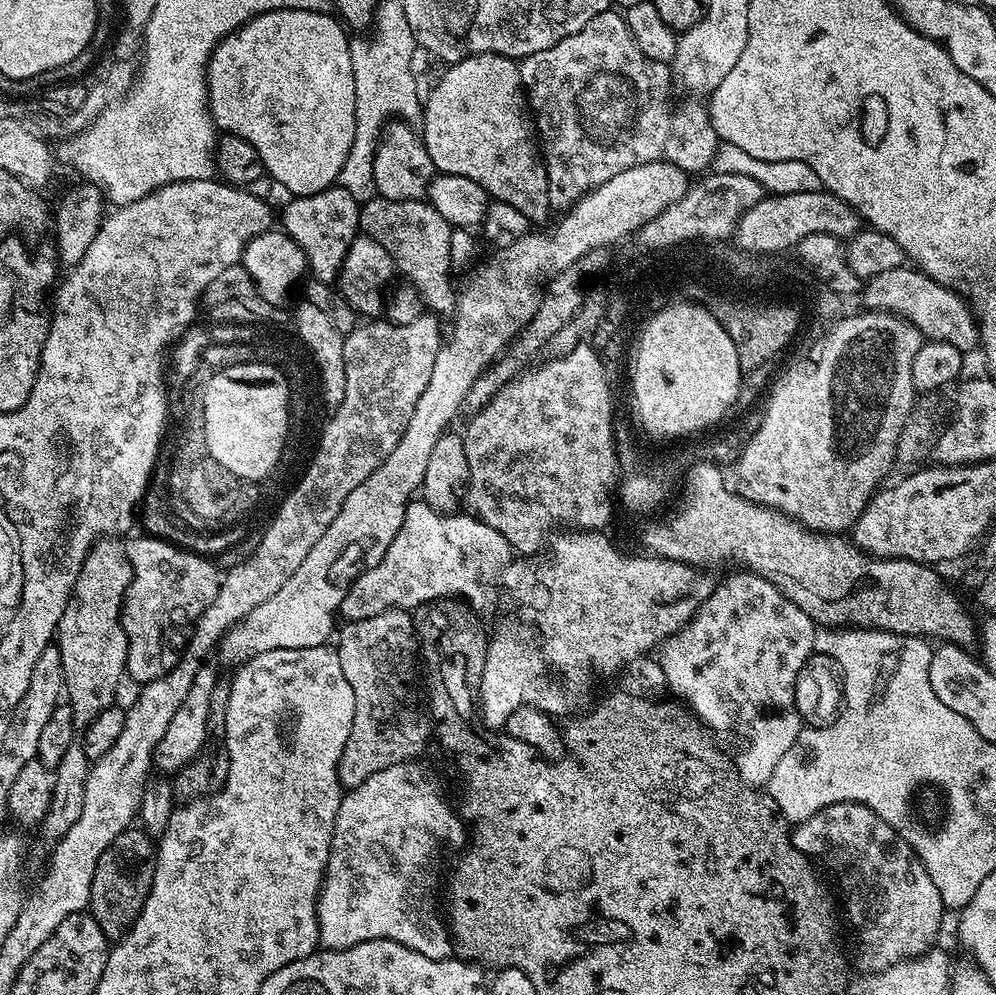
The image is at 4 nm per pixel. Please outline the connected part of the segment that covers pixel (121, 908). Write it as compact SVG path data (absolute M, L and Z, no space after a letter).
M129 826L124 829L106 850L102 850L102 858L98 858L98 866L94 866L94 882L90 886L90 902L88 908L90 915L102 926L102 934L106 934L109 941L115 942L122 939L134 926L146 898L150 894L150 886L156 869L157 845L151 836L148 836L140 826Z

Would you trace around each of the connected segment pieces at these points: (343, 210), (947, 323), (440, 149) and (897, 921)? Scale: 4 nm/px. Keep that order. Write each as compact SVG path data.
M339 186L324 188L309 196L298 196L289 199L284 208L284 224L282 230L287 236L292 236L294 242L304 252L308 260L307 271L323 284L331 285L339 277L340 267L360 232L361 205Z
M901 266L878 273L876 276L867 277L866 283L862 288L862 297L864 296L863 307L870 312L893 312L901 320L906 320L913 324L920 331L924 340L945 340L950 342L950 346L958 346L962 353L971 353L973 347L977 347L980 339L980 330L977 321L974 319L974 313L966 303L964 297L960 296L952 289L947 288L945 284L939 284L934 278L930 278L925 272L920 271L915 266Z
M483 52L477 56L467 56L466 59L458 61L457 64L445 67L443 70L445 71L444 77L433 86L432 93L426 96L422 104L422 121L424 120L422 139L432 159L433 169L445 176L461 176L462 178L470 178L470 182L478 182L478 186L485 188L493 201L501 204L509 204L510 206L514 206L514 210L526 214L529 225L543 225L540 223L547 218L548 212L551 213L553 211L553 207L550 202L550 194L548 193L548 175L546 174L542 148L538 143L538 133L534 127L534 117L530 111L528 98L524 91L524 83L520 77L520 64L511 56Z
M842 802L841 804L831 804L825 808L819 808L814 815L805 820L799 821L791 829L792 845L800 852L805 852L813 861L825 864L834 875L840 879L840 884L844 887L844 904L842 900L842 908L848 911L848 924L852 927L852 932L856 935L856 960L854 956L854 964L861 968L864 972L877 972L883 974L895 964L901 964L903 960L914 960L917 956L927 953L929 949L937 943L936 935L940 932L940 923L944 920L946 909L942 898L938 894L938 886L934 886L934 881L930 878L930 874L926 870L923 862L916 857L916 852L911 848L903 838L898 835L886 822L882 822L882 818L878 818L878 814L874 814L874 810L870 810L864 804L851 804L850 802Z

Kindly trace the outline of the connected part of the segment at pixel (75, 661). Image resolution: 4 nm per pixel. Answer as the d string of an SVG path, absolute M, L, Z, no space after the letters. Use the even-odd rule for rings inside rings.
M101 538L93 544L82 562L72 596L56 627L56 646L63 664L64 694L71 706L72 717L78 728L87 727L102 712L115 705L120 680L123 681L128 661L128 636L124 630L124 595L132 581L132 567L127 547L116 538Z

